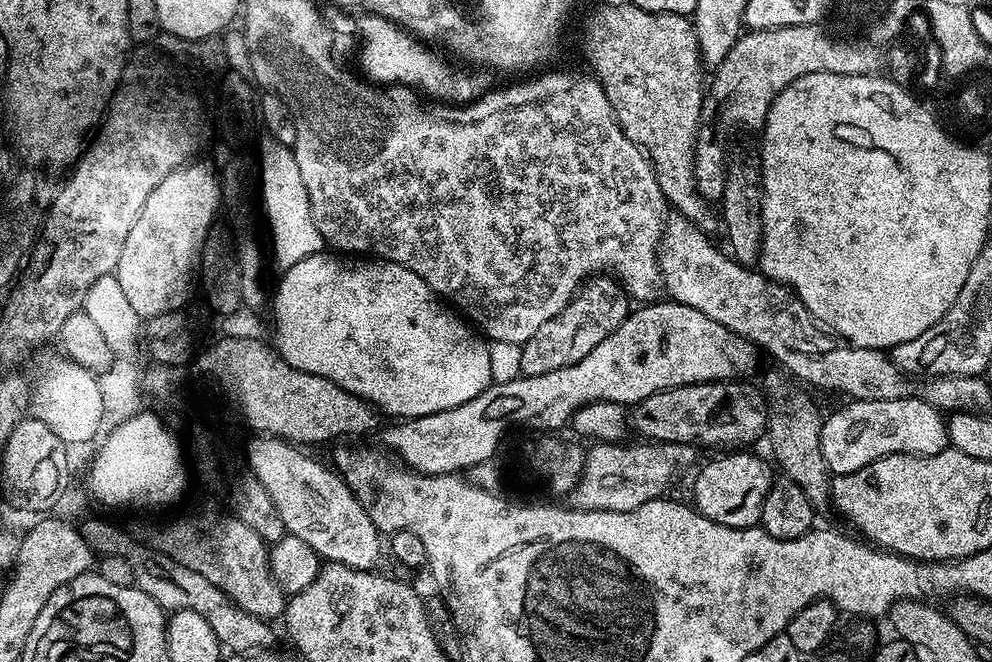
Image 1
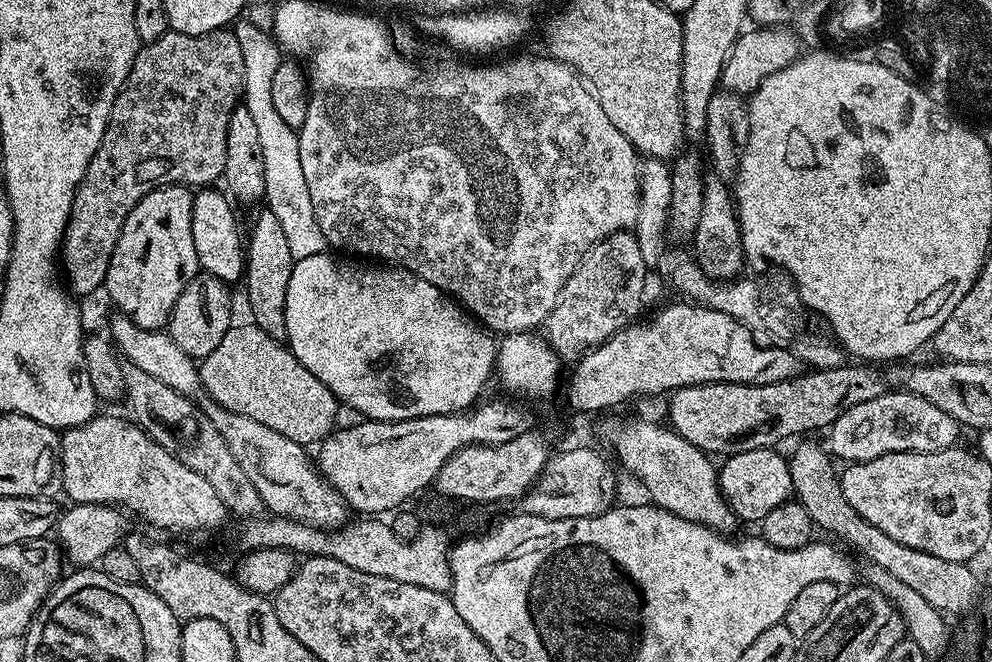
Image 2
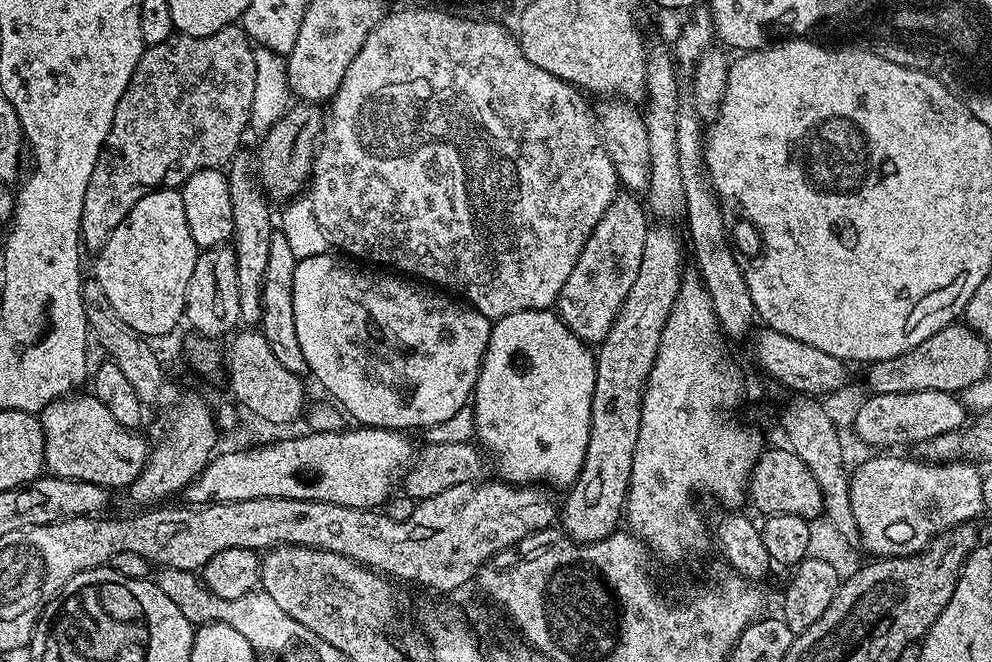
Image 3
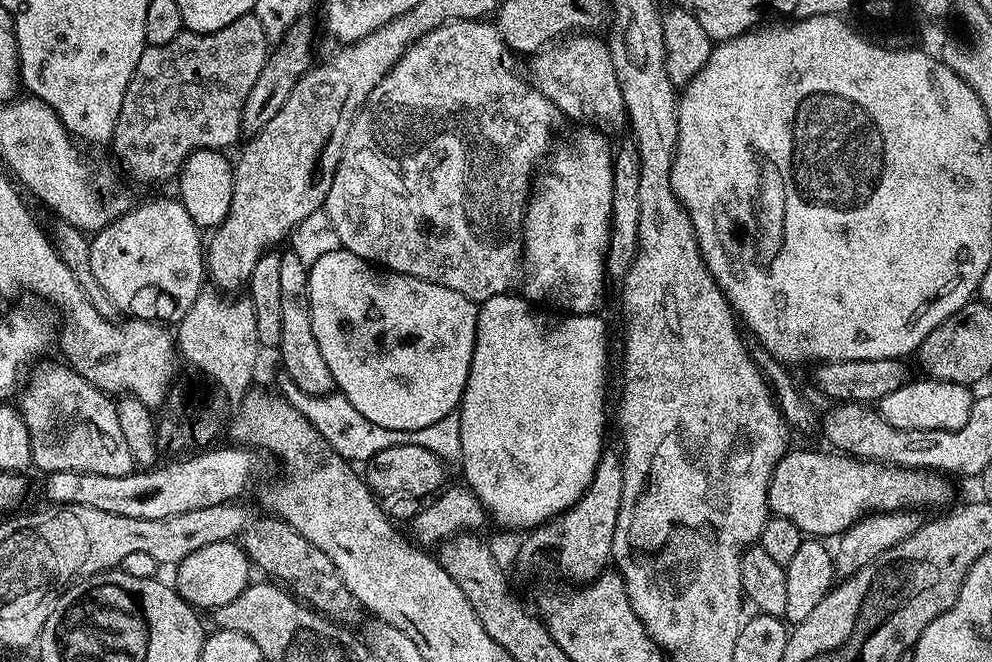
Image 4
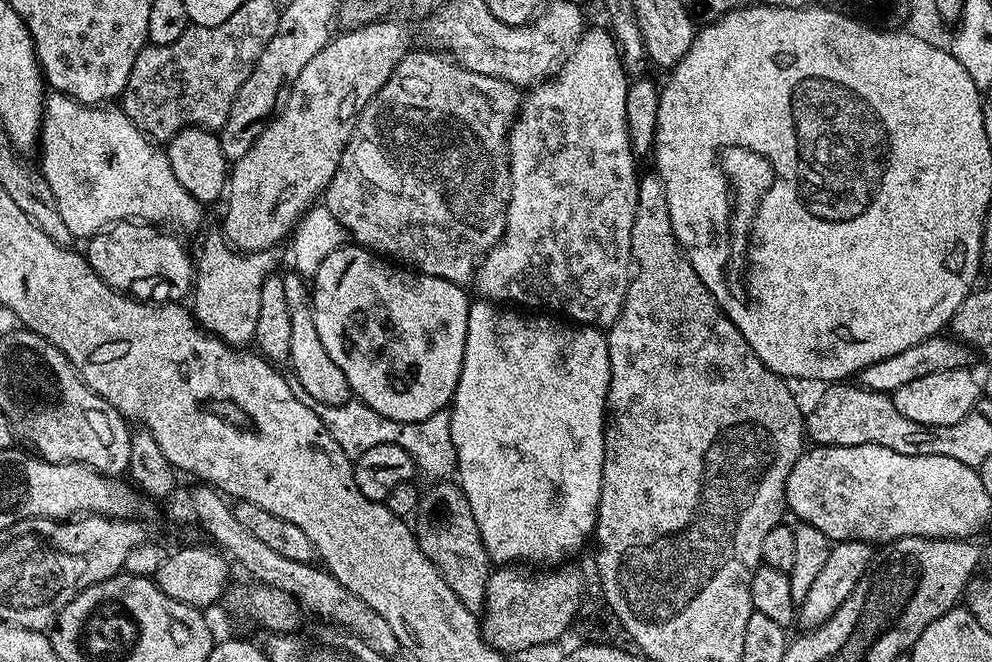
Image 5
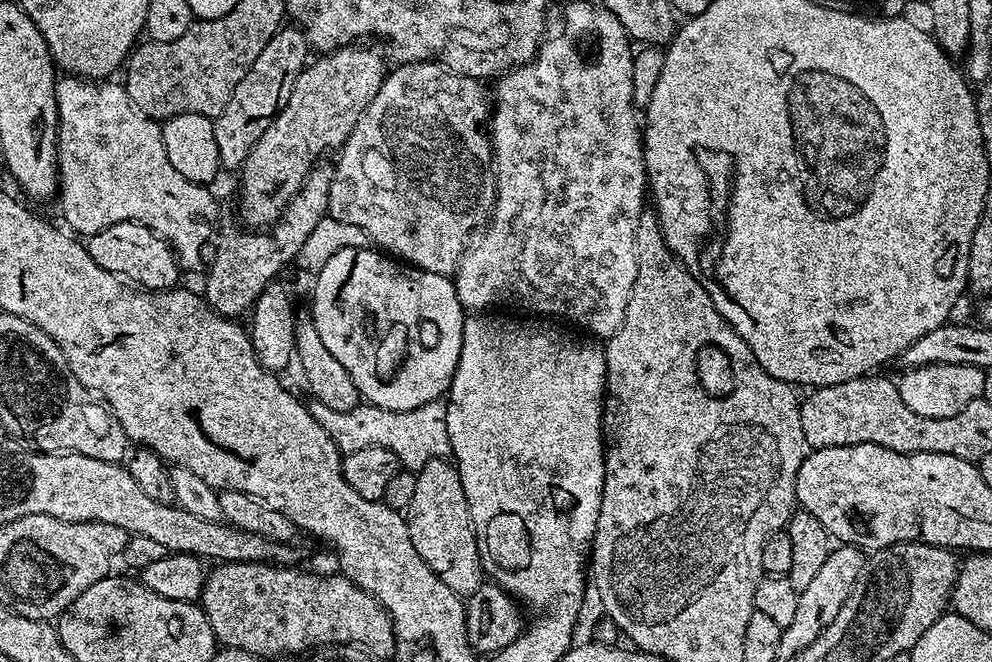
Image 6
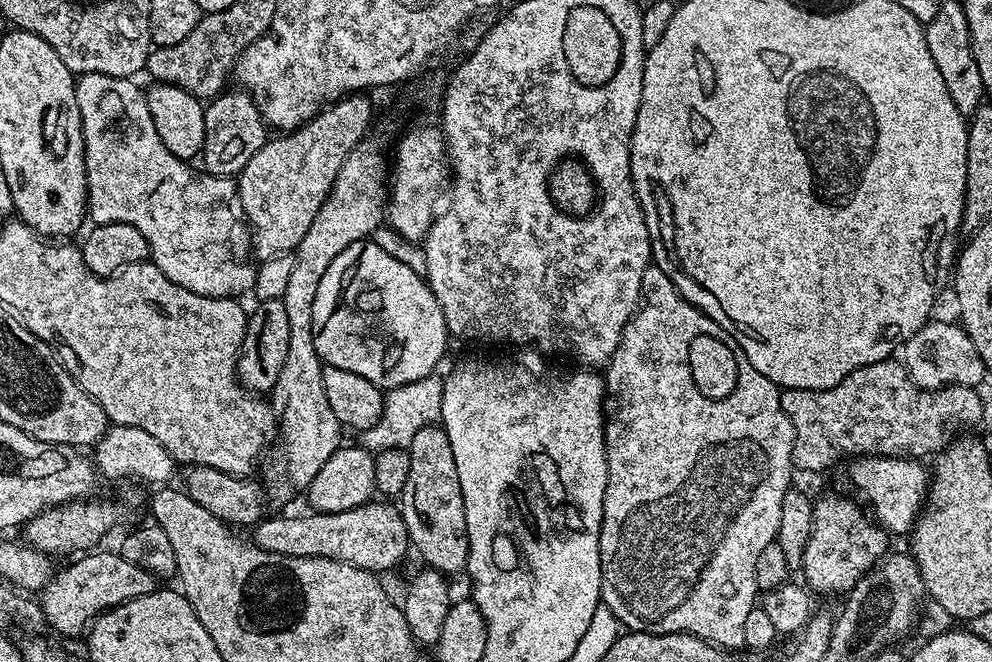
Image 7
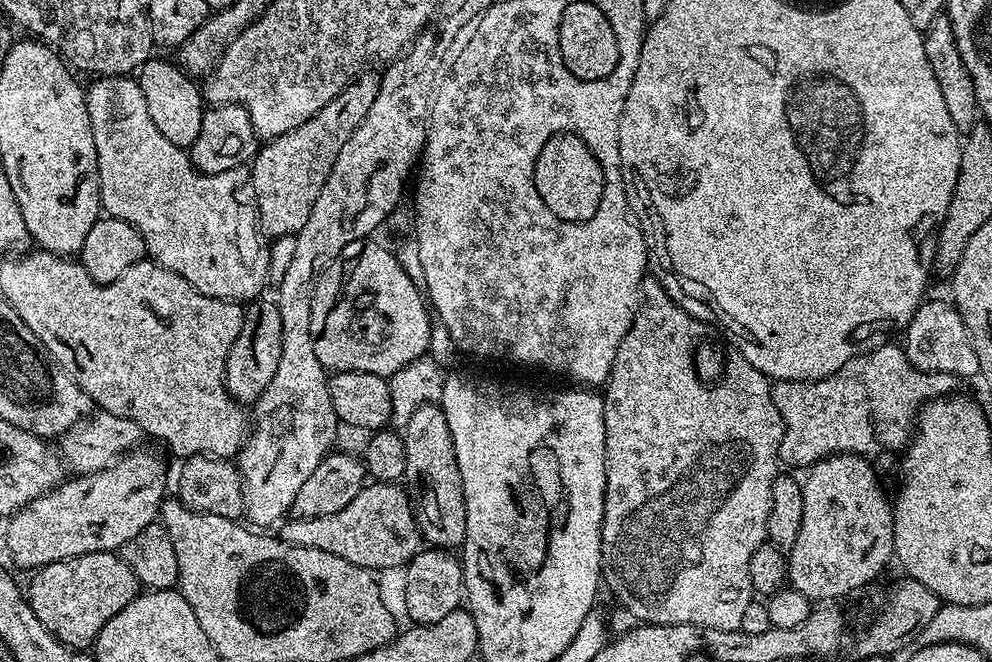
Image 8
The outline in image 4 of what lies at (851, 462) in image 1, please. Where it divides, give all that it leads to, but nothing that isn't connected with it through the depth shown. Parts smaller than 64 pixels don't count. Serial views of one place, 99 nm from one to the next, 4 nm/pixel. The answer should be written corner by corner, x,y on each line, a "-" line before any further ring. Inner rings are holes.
909,379
907,384
898,386
894,394
886,394
886,398
878,402
880,416
890,422
890,426
898,426
898,430
958,430
966,426
972,413
973,389
967,384
919,379

